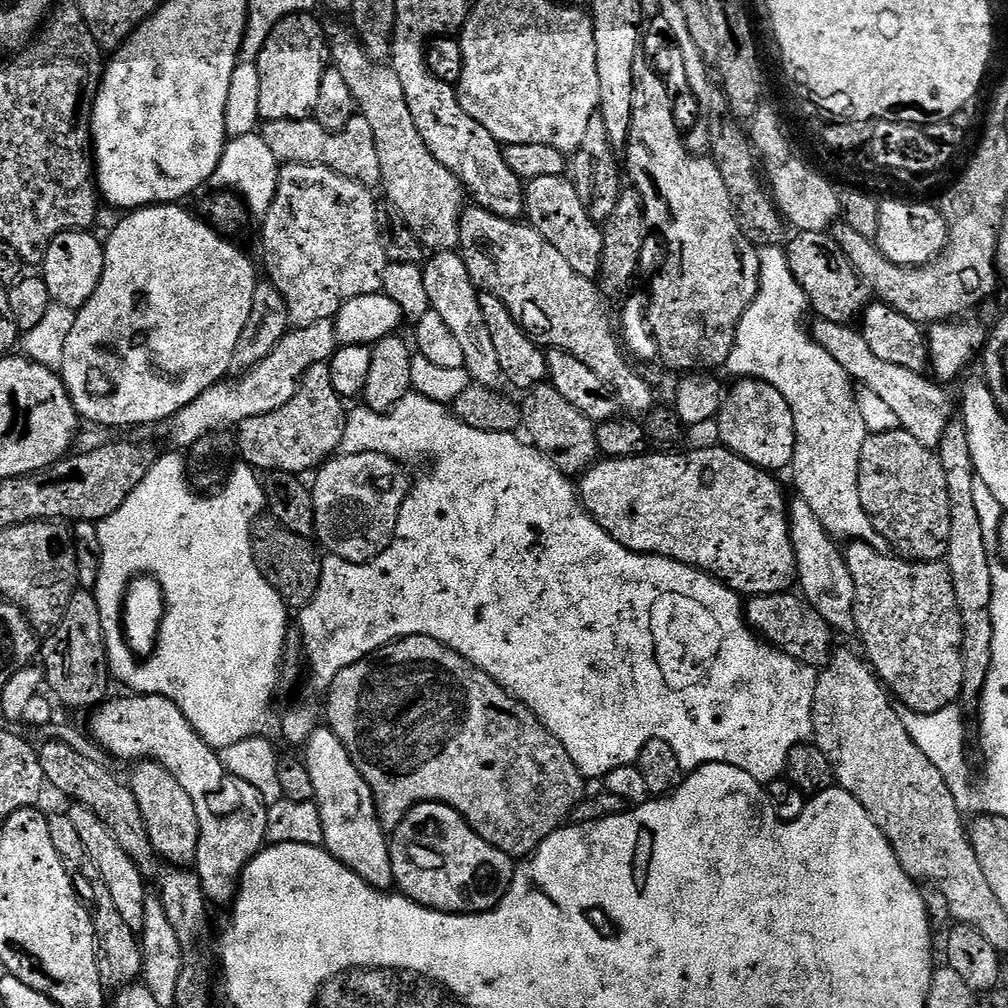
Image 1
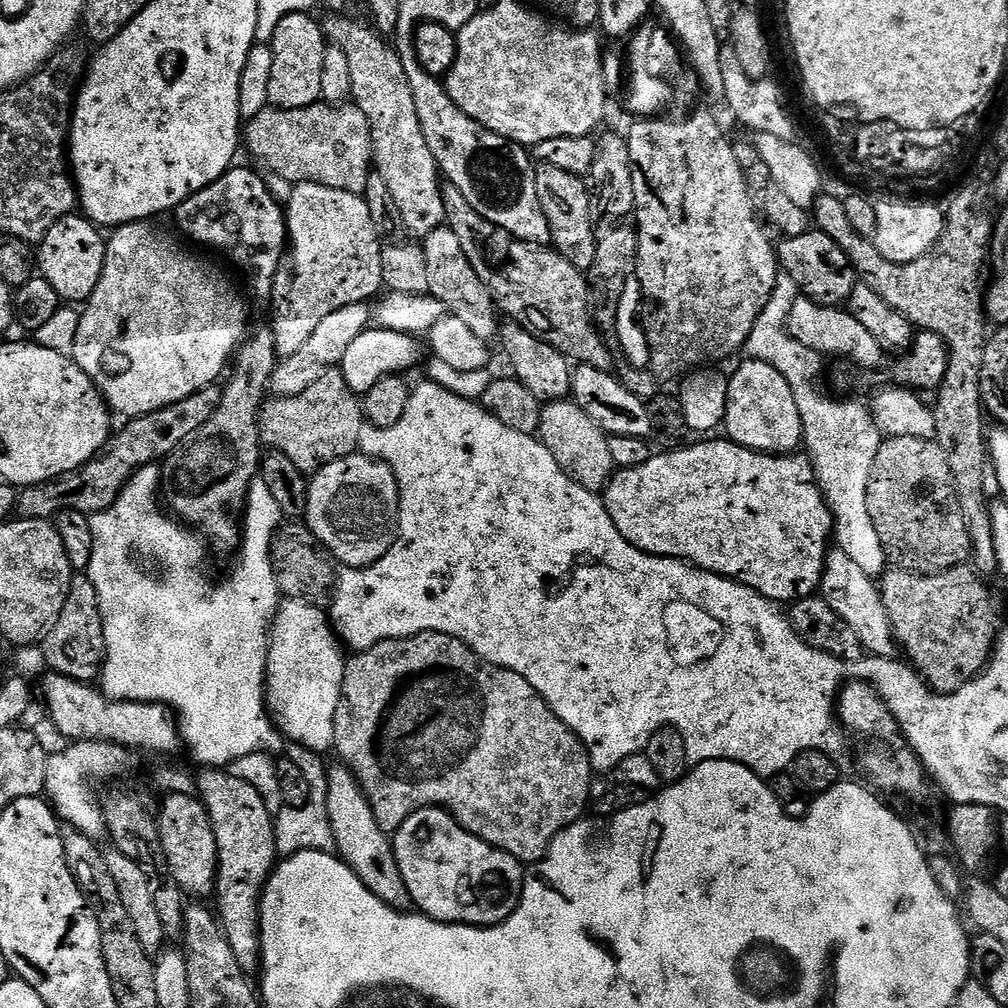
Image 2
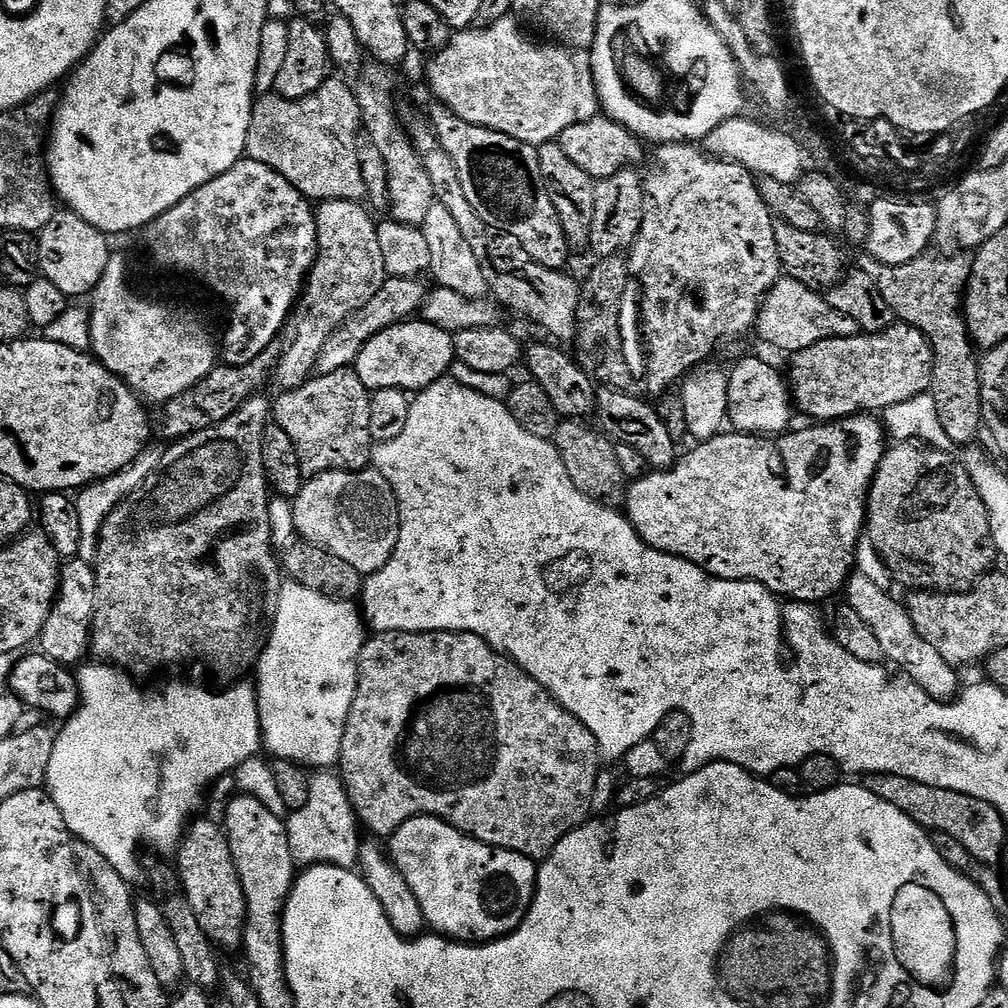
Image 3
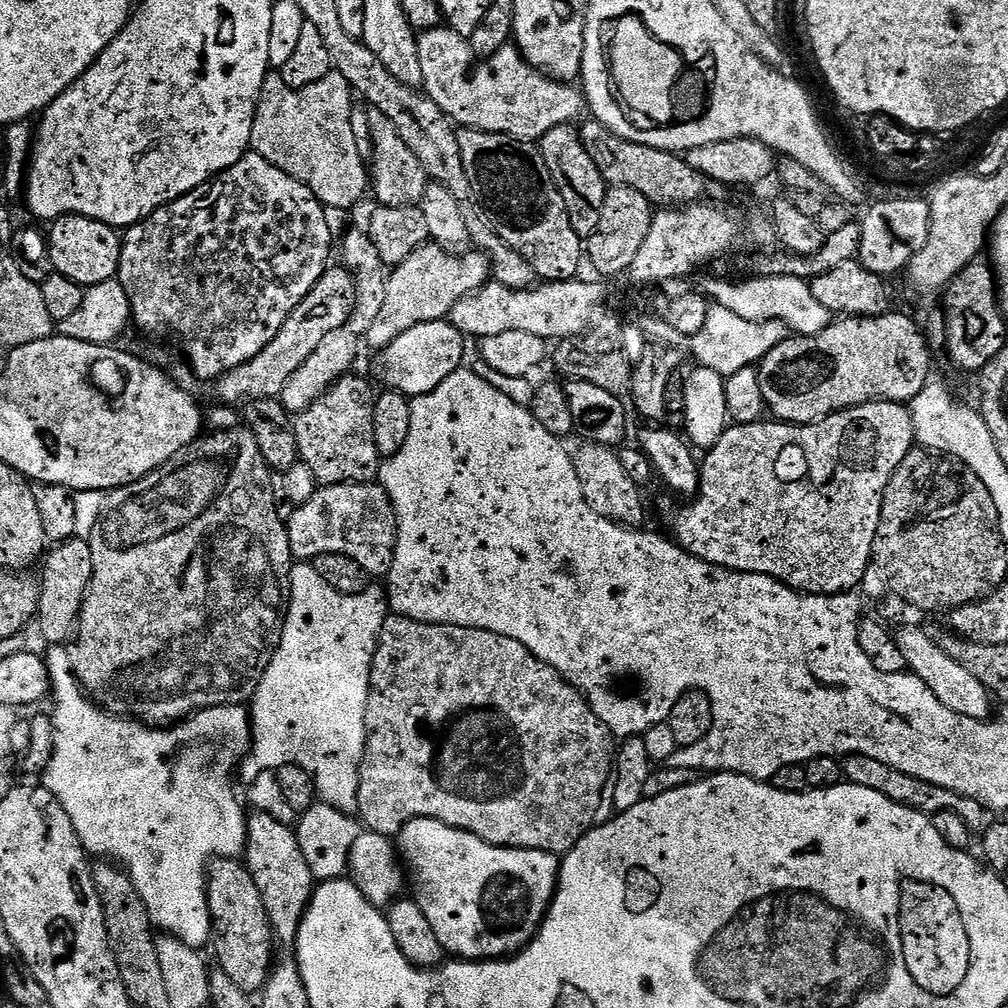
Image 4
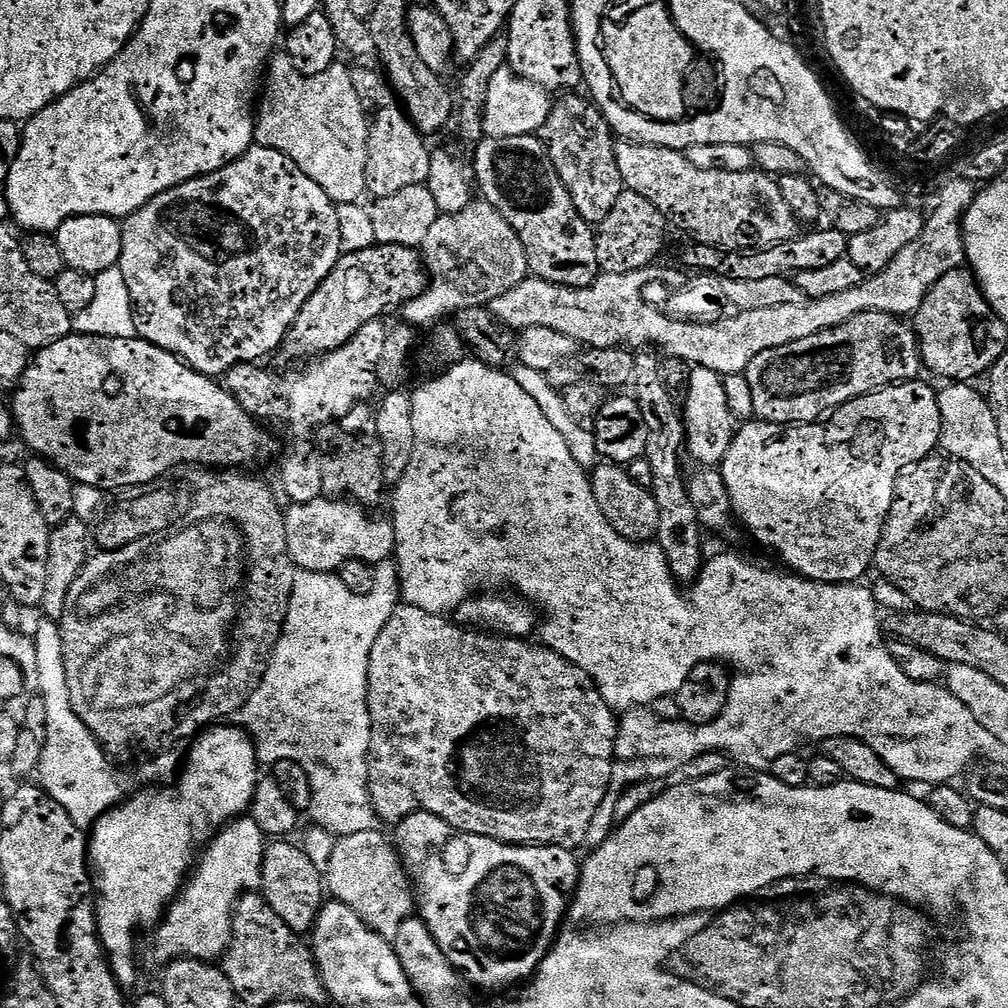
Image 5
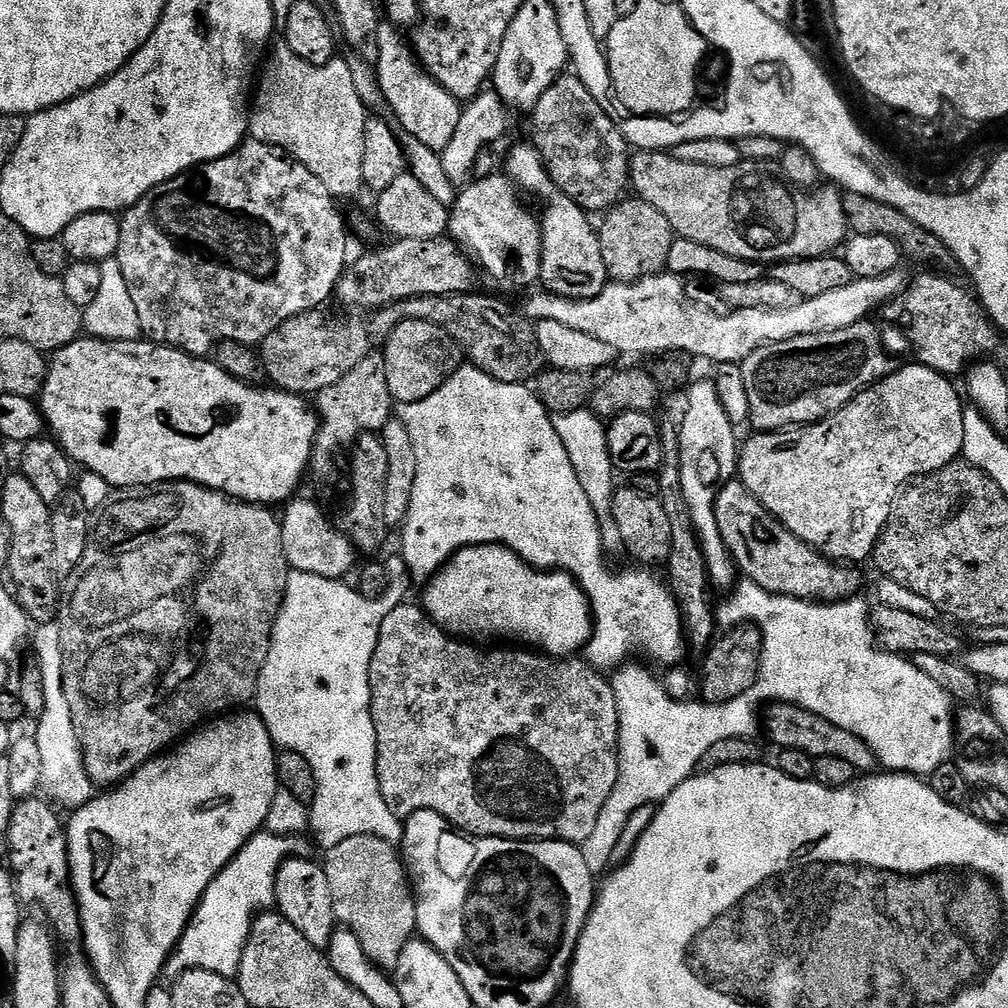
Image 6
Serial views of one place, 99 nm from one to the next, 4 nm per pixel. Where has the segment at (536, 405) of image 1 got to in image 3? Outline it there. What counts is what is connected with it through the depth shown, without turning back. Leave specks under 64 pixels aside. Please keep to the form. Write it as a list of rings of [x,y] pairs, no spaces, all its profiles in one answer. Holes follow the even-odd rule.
[[[568,418],[560,422],[554,437],[554,443],[574,486],[582,490],[592,500],[605,504],[608,508],[619,509],[628,495],[629,481],[622,474],[622,466],[618,466],[616,444],[603,431],[595,427],[587,428],[587,423],[576,418]]]

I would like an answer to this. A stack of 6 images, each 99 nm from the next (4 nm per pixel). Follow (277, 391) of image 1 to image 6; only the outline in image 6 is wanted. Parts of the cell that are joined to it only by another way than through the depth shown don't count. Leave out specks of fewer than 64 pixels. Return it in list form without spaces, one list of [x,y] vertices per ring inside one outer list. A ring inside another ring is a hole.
[[[499,174],[499,176],[484,176],[481,180],[476,178],[457,195],[455,204],[451,205],[450,215],[448,217],[447,235],[455,240],[463,251],[471,254],[474,257],[475,263],[479,265],[483,271],[485,268],[504,288],[528,288],[532,283],[537,283],[537,281],[540,280],[540,221],[535,215],[532,217],[531,214],[520,205],[520,198],[522,198],[522,196],[516,184],[504,174]]]

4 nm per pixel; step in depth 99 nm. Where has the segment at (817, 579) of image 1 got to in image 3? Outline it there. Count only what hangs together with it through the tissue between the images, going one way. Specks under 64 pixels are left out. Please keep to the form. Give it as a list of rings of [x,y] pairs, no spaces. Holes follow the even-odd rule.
[[[849,575],[846,585],[847,607],[855,610],[858,618],[862,618],[862,622],[866,622],[870,630],[874,630],[887,663],[897,664],[900,667],[897,669],[903,670],[914,683],[922,686],[922,690],[926,690],[926,694],[930,694],[934,699],[951,701],[962,688],[962,683],[960,684],[959,678],[956,677],[957,669],[948,664],[946,658],[942,658],[942,654],[938,654],[938,650],[934,650],[934,646],[930,646],[930,642],[922,638],[922,634],[918,634],[903,603],[899,604],[894,597],[888,596],[887,590],[879,588],[870,577],[856,575]]]

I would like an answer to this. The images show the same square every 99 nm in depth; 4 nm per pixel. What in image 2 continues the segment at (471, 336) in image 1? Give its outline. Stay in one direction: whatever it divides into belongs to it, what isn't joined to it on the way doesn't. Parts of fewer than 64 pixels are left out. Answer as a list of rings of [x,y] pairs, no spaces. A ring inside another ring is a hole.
[[[441,226],[422,241],[422,247],[426,254],[426,271],[430,278],[430,295],[441,300],[451,315],[462,318],[462,322],[466,322],[466,326],[470,326],[470,330],[478,334],[478,338],[486,342],[495,341],[498,336],[498,309],[482,278],[474,274],[474,266],[470,266],[470,258],[466,258],[462,242],[458,242],[458,234],[454,234],[452,228]]]

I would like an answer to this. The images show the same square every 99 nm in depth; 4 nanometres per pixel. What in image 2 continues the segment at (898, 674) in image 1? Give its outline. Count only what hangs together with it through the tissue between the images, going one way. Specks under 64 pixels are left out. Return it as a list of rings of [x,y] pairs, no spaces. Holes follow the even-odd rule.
[[[967,563],[958,565],[945,572],[918,576],[915,572],[888,570],[884,581],[879,581],[880,598],[886,614],[892,623],[899,651],[920,673],[925,685],[934,692],[951,694],[966,686],[971,680],[983,673],[1002,631],[1000,625],[1000,604],[992,597],[992,592],[983,584],[981,573]]]

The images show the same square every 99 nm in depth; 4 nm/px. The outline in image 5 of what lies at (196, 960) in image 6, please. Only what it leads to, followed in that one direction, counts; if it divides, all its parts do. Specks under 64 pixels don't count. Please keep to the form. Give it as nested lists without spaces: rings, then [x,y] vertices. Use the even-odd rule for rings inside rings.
[[[245,814],[219,829],[203,849],[180,895],[168,905],[156,932],[156,956],[163,962],[181,958],[216,962],[228,950],[232,937],[232,911],[246,892],[257,891],[262,882],[266,837],[258,822]]]

